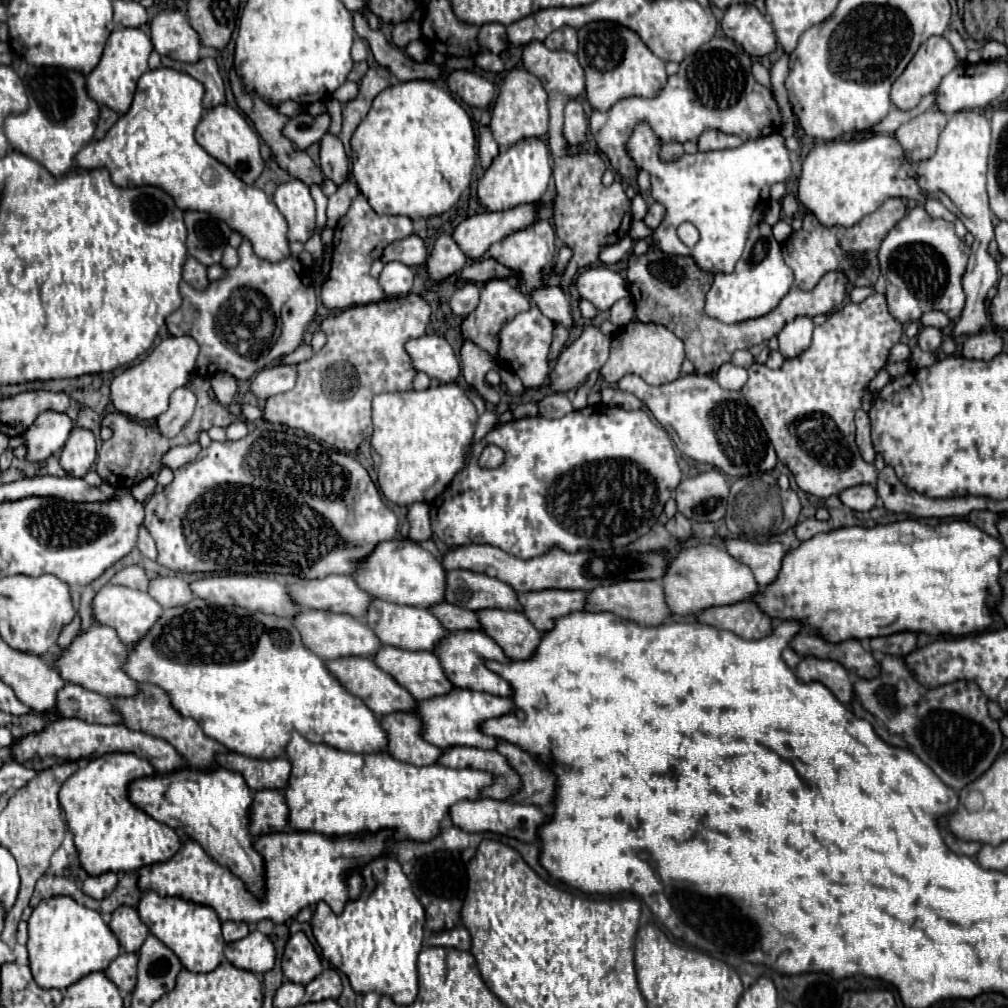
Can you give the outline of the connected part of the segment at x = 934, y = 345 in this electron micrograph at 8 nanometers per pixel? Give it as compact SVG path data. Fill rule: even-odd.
M922 327L920 329L920 333L918 333L918 345L920 345L920 349L930 351L930 353L938 353L940 343L942 343L940 329L936 329L936 327Z

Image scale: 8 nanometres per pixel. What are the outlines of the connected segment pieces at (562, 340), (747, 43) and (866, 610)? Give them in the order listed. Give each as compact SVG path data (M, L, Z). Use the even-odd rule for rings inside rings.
M556 325L556 329L554 329L554 343L552 343L552 347L550 347L550 359L556 359L558 357L558 353L562 351L562 347L566 345L566 341L568 341L568 335L570 335L570 331L566 331L566 327L558 327Z
M730 5L724 11L722 31L734 39L752 57L762 57L774 51L776 37L770 21L754 5Z
M906 519L870 529L840 527L818 533L788 551L778 579L752 599L770 619L798 621L818 631L828 643L900 631L968 635L992 623L990 609L1000 599L998 557L1002 551L1004 545L998 539L964 521L932 527Z

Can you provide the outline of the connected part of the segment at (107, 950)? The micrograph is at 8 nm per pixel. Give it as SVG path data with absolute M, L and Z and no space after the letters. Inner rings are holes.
M50 897L42 899L28 919L28 953L36 985L64 991L88 973L104 971L118 957L120 945L98 911L78 905L72 897Z

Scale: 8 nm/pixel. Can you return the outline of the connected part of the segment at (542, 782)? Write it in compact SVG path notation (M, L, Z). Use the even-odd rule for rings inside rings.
M500 741L496 751L504 755L510 763L510 767L520 775L522 787L518 793L510 797L514 803L524 805L536 805L536 807L548 807L554 801L554 775L552 771L544 769L532 755L522 751L520 747Z

